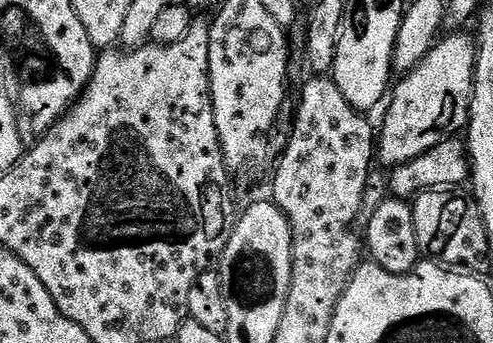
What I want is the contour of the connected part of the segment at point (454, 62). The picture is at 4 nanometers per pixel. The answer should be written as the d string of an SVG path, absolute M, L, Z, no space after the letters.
M463 31L452 33L452 37L444 36L436 43L420 65L406 74L399 86L394 86L383 129L381 125L377 133L378 164L404 165L464 132L471 115L471 92L475 90L477 45Z

